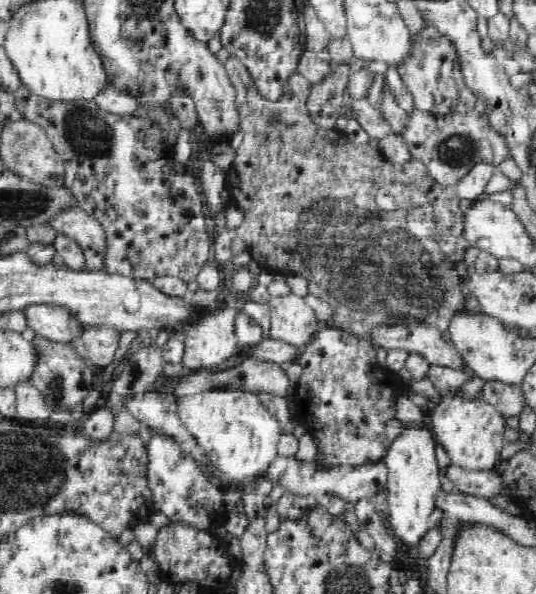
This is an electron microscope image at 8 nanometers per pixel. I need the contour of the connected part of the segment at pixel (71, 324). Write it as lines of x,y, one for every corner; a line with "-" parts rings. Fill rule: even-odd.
31,304
23,310
27,334
37,335
56,343
70,343
80,336
80,324
67,308
49,304

